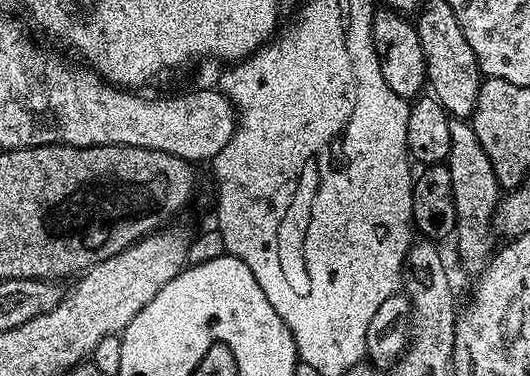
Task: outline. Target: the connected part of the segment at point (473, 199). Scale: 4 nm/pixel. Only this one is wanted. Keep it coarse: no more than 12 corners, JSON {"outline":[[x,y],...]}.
{"outline":[[452,118],[445,165],[454,237],[479,272],[497,246],[501,187],[470,121]]}

